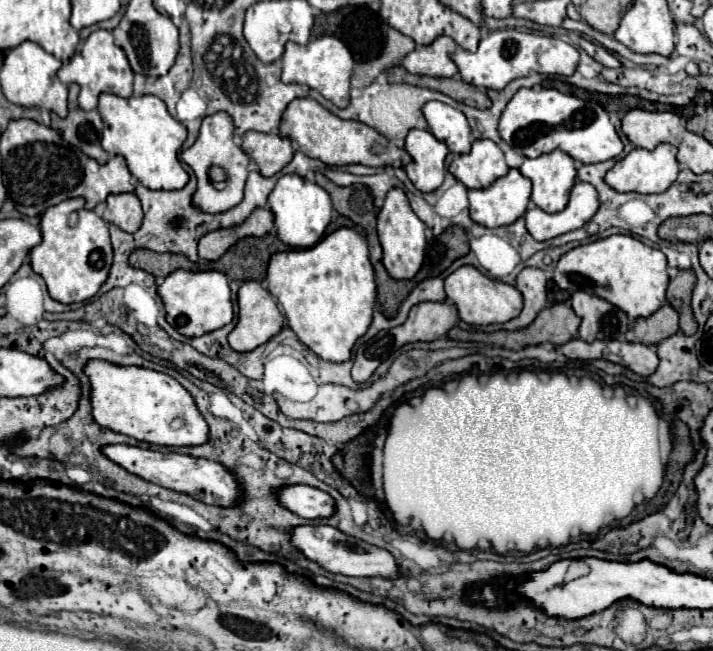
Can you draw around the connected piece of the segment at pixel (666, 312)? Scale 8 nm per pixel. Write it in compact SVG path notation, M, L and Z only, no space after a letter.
M664 303L654 315L646 319L636 319L626 333L628 341L658 345L678 331L678 313L670 303Z

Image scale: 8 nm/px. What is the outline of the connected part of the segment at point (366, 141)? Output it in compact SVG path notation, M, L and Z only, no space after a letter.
M294 99L288 109L282 115L282 125L280 125L280 135L288 137L300 151L304 151L312 159L320 159L326 165L350 165L350 163L360 163L360 165L370 165L370 167L404 167L410 161L410 155L396 147L392 141L376 133L372 127L360 123L360 121L344 121L324 109L318 101L314 99Z

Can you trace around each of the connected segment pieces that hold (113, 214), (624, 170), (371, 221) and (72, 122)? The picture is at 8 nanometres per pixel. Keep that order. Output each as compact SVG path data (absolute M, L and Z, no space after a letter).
M120 193L120 195L108 195L104 203L100 203L94 209L104 221L120 227L126 233L134 233L140 229L140 223L144 219L140 201L134 193Z
M660 143L654 151L646 149L632 149L624 159L616 161L616 165L606 173L606 183L616 191L634 191L634 193L664 193L678 177L678 161L676 161L676 147L670 143Z
M316 173L316 183L328 191L332 197L334 209L352 219L356 225L362 225L368 233L374 233L376 229L376 215L378 209L372 203L372 195L364 185L350 185L350 187L340 187L326 179L322 173Z
M72 85L70 87L68 115L64 119L52 115L52 127L56 131L60 131L60 135L66 143L78 147L80 151L84 151L84 155L88 155L88 157L96 159L100 165L104 165L108 161L108 153L100 145L104 123L102 123L96 109L82 111L78 107L76 95L78 95L78 87Z

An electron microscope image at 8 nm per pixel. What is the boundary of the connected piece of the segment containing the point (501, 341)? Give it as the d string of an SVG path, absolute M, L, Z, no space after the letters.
M554 303L552 307L540 311L540 315L520 331L484 333L484 343L492 343L514 351L538 343L564 345L578 335L578 325L580 317L572 311L572 307L564 303Z

